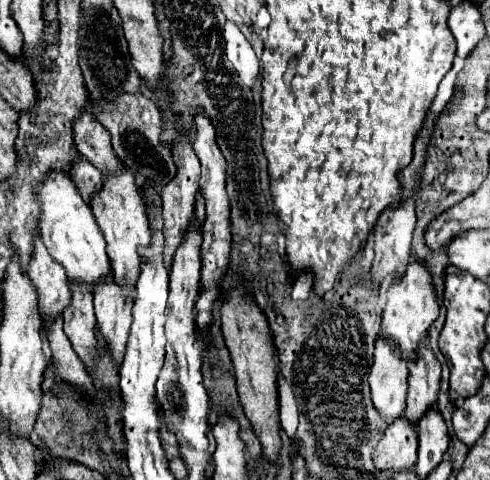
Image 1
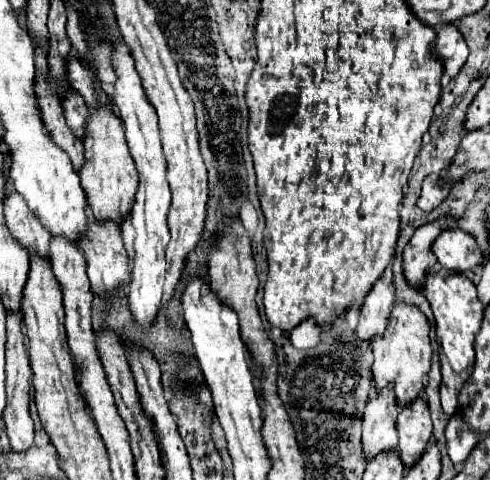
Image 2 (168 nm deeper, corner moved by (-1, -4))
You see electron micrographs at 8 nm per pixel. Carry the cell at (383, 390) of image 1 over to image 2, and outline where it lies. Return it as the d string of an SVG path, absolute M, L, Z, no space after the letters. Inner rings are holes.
M393 386L377 394L375 400L367 402L363 414L363 456L365 462L373 460L381 452L397 450L397 430L395 418L401 408L395 404Z

